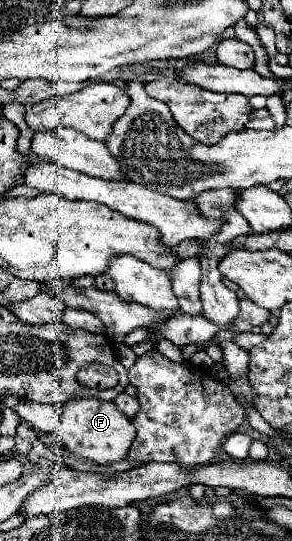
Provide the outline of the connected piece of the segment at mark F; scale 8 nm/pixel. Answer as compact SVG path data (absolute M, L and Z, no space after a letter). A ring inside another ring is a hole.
M71 397L59 415L59 427L55 431L55 437L75 455L83 459L91 459L95 463L115 463L125 459L131 441L135 439L135 427L131 425L131 419L125 417L113 405L113 401L101 401L97 397Z

